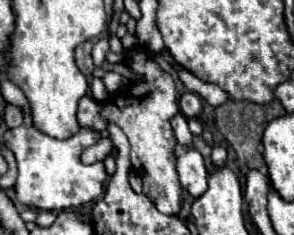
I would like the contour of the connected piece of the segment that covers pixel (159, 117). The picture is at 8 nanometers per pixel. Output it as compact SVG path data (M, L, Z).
M134 49L126 53L128 65L144 77L142 83L136 83L130 87L128 95L120 95L114 99L108 99L106 103L98 103L92 97L82 97L78 103L78 123L80 127L88 127L93 130L104 130L108 123L116 123L130 141L130 161L134 165L134 171L142 175L144 181L144 193L154 201L156 209L166 215L176 215L182 205L182 185L178 181L176 173L176 161L174 161L174 147L176 137L170 127L170 119L178 113L178 99L174 81L168 73L164 73L154 57L144 49Z

